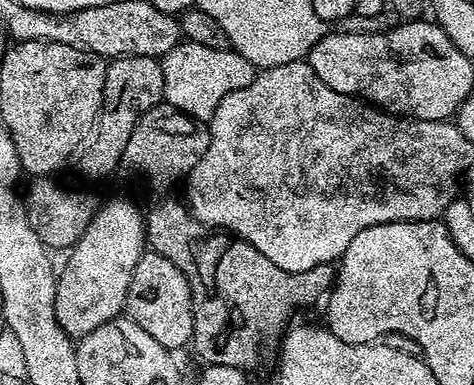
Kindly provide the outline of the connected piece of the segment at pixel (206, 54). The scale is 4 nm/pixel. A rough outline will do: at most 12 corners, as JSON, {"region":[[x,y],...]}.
{"region":[[183,41],[160,60],[163,99],[198,121],[250,84],[234,49]]}

